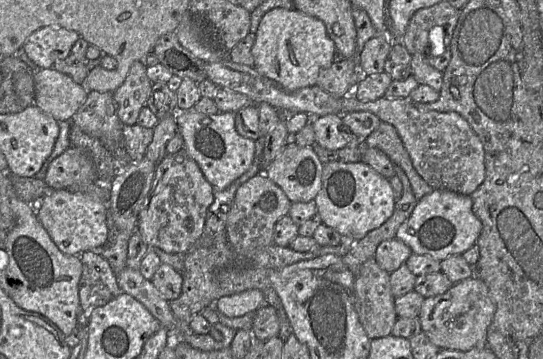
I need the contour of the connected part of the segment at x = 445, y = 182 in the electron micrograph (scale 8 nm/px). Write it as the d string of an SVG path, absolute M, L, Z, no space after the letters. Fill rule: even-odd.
M353 93L341 97L341 115L353 111L369 111L377 115L381 121L393 124L419 175L433 188L449 190L456 193L471 195L485 179L485 151L483 144L474 132L470 123L459 113L423 111L418 109L411 98L389 99L381 97L373 101L361 101Z

